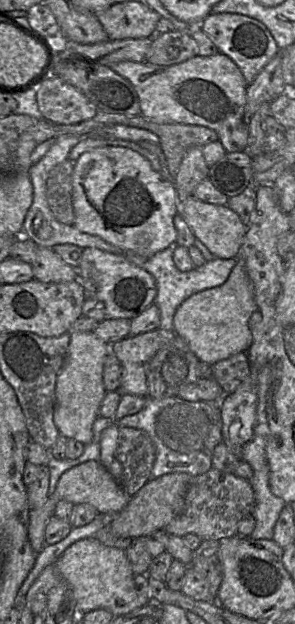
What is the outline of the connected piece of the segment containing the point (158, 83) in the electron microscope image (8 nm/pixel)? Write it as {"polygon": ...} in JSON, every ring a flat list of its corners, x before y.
{"polygon":[[220,52,212,56,196,55,171,66,157,66,146,61,123,61,107,66,133,85,143,117,160,124,204,126,217,133,226,153,245,150,249,136,245,114,248,83,226,55]]}

